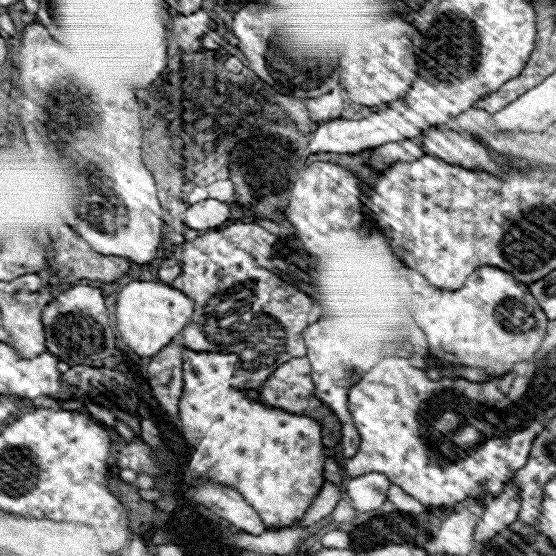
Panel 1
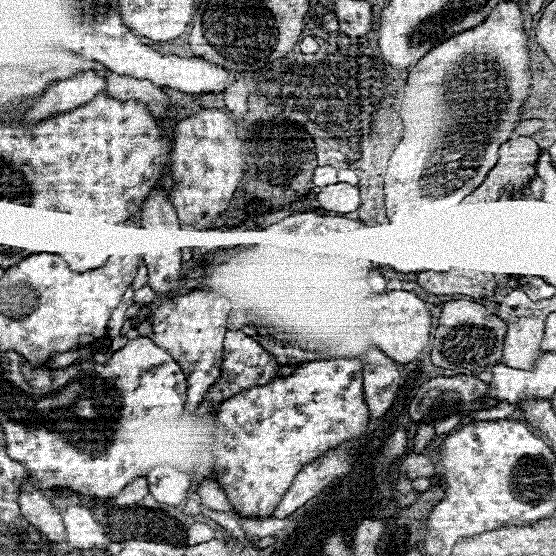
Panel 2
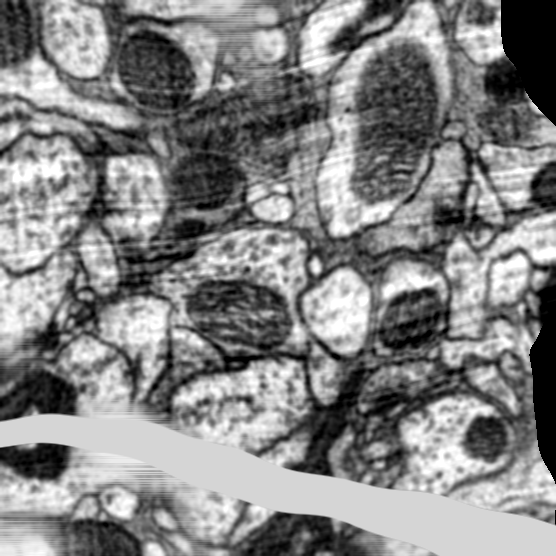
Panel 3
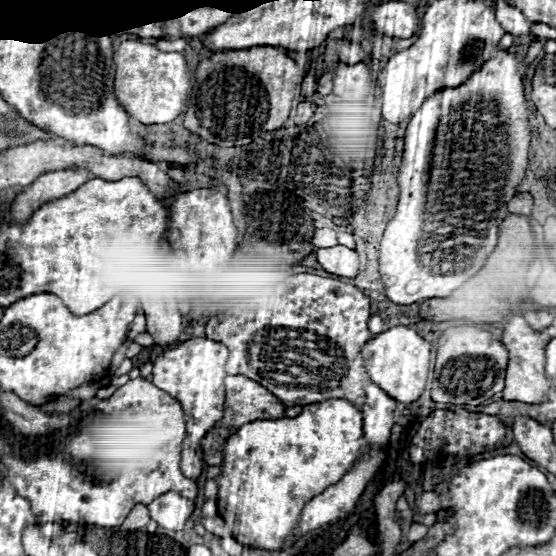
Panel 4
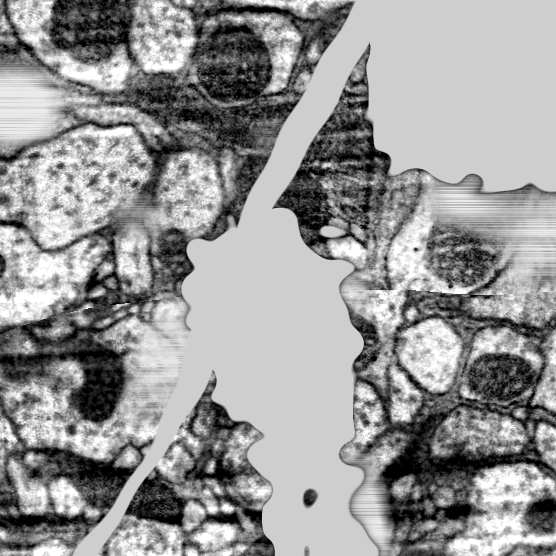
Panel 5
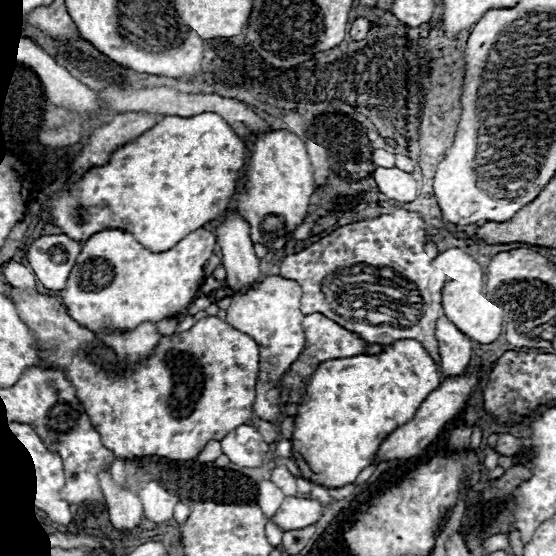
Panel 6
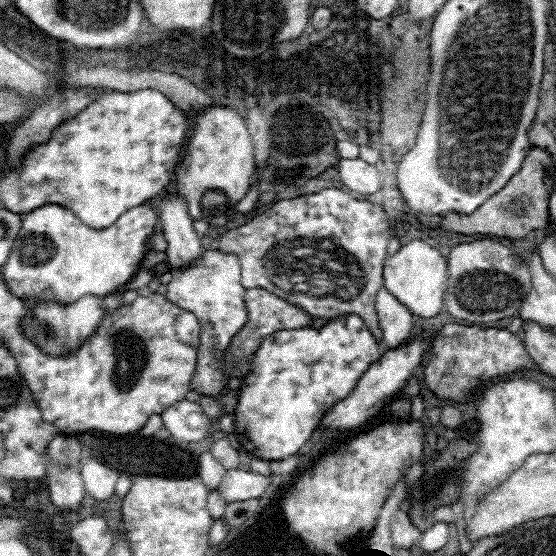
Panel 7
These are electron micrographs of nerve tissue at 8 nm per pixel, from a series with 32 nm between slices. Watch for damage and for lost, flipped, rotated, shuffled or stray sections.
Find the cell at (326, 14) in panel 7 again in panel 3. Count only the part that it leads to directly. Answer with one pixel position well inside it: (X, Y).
(227, 82)

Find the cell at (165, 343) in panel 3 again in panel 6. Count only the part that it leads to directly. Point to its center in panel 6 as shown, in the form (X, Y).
(271, 315)

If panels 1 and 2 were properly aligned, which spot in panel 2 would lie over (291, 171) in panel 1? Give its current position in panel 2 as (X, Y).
(252, 157)

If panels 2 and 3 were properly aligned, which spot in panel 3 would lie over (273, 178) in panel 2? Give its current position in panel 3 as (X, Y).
(202, 203)

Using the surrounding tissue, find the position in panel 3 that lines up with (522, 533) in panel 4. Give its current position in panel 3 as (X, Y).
(477, 461)

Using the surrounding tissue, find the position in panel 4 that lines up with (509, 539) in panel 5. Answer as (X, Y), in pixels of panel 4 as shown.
(503, 537)

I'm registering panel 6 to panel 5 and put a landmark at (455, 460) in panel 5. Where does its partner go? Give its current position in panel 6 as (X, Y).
(511, 406)

